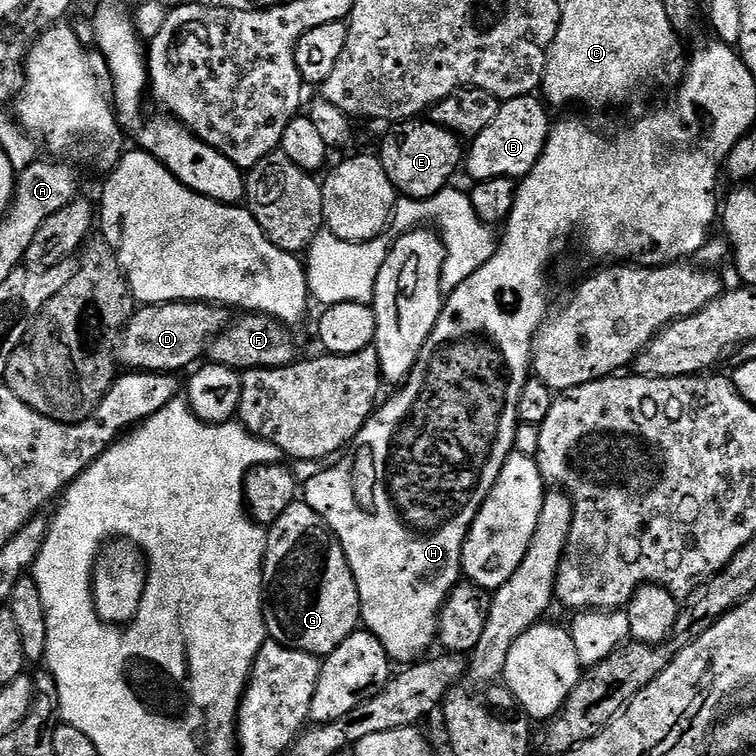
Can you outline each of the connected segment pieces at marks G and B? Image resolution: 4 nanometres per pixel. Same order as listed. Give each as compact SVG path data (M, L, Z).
M303 502L286 506L286 510L282 510L282 518L271 524L267 533L264 555L264 624L268 627L269 637L288 648L309 652L317 658L330 655L362 624L358 586L342 546L328 528L328 523L309 504Z
M530 95L503 101L498 118L494 118L494 122L490 122L490 126L486 126L486 130L471 141L472 148L470 144L466 152L466 172L468 168L473 181L506 176L509 180L519 182L530 174L530 170L534 170L534 162L542 158L550 131L549 109L536 99L535 95Z

